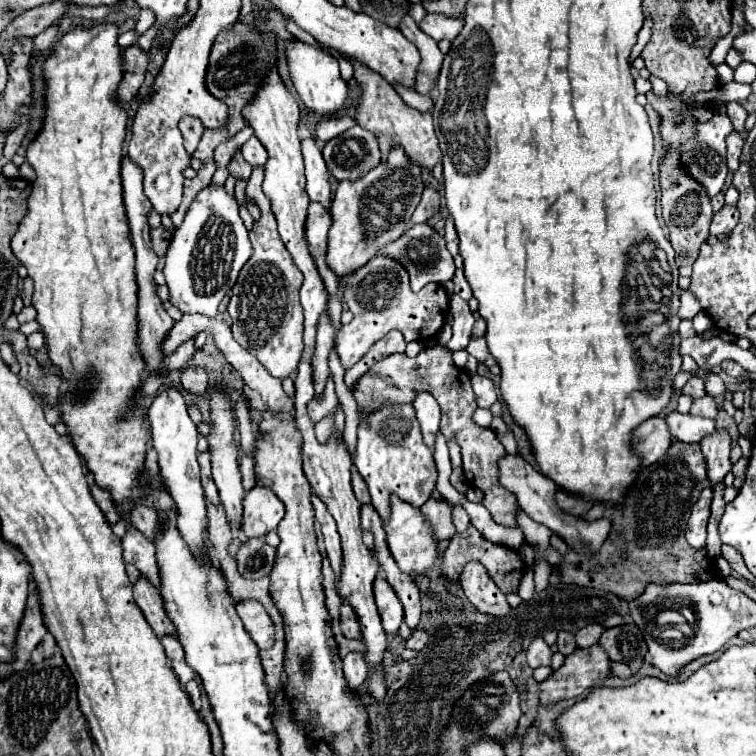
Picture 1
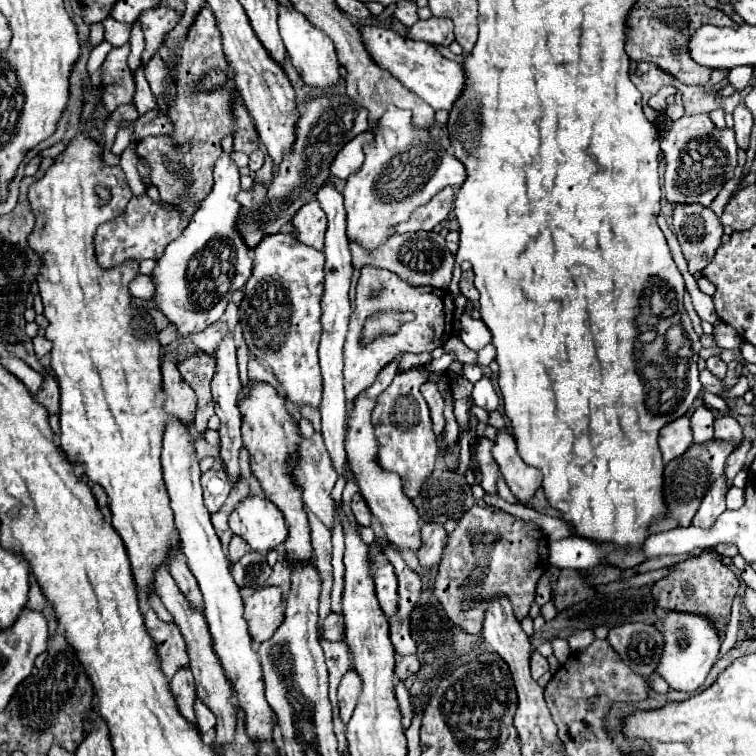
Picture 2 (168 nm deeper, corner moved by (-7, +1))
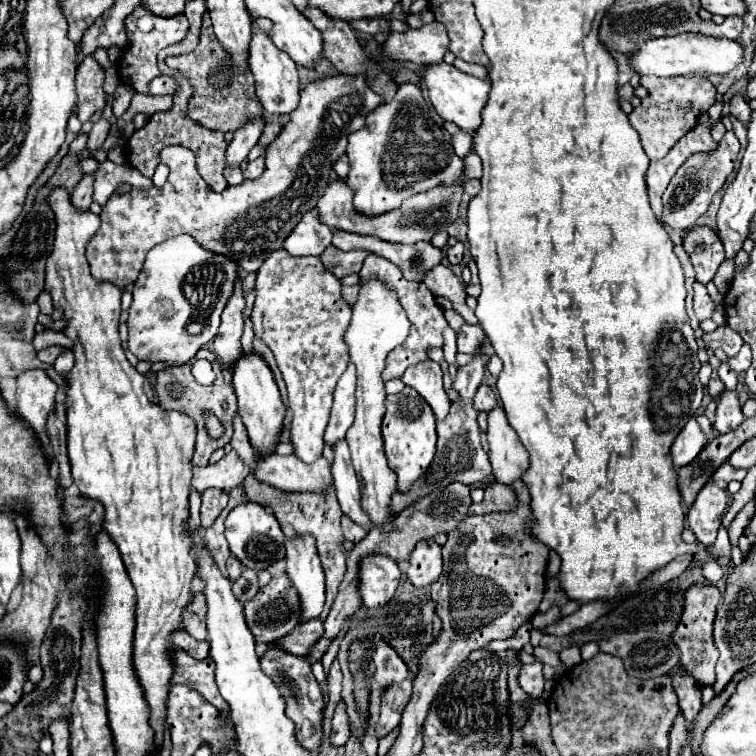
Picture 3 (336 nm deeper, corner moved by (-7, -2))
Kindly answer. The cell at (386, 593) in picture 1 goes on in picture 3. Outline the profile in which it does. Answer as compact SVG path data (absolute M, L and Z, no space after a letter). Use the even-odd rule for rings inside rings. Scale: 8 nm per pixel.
M364 556L360 560L360 598L368 608L384 606L396 592L400 568L388 556Z

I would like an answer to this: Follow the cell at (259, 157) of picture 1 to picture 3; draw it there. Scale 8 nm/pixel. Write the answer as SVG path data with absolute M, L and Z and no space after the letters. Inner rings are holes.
M256 158L252 162L248 162L246 170L244 170L244 178L258 178L264 172L264 158Z

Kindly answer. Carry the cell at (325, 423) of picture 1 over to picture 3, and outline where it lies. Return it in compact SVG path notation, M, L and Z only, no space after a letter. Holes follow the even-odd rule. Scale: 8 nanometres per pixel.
M268 454L266 458L258 458L252 476L284 492L324 492L332 478L326 458L316 460L316 464L304 464L292 454Z

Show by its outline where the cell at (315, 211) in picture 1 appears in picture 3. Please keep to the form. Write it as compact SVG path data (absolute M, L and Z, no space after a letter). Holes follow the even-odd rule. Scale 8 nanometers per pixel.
M316 210L306 212L290 236L284 240L282 248L292 256L320 256L326 246L330 246L332 228L320 224Z

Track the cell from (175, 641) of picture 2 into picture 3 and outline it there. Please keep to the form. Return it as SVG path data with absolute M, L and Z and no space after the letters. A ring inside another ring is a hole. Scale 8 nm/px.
M184 650L174 652L174 678L172 684L186 684L194 690L198 690L208 702L212 702L220 712L228 712L226 700L220 696L218 686L216 686L216 666L210 658L206 660L196 660Z

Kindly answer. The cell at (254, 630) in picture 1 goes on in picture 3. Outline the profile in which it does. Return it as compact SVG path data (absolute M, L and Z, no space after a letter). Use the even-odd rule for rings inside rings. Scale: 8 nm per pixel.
M286 574L274 576L264 588L260 588L256 598L252 598L244 604L244 616L246 616L246 624L248 624L250 632L254 634L256 644L270 644L270 642L286 636L288 632L292 632L300 624L302 612L300 612L298 592L292 586L290 578Z

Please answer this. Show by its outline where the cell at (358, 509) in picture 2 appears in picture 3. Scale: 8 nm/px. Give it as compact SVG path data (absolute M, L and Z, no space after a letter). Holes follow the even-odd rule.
M342 516L342 534L344 534L346 540L350 540L350 542L356 544L356 542L360 542L368 534L368 530L360 528L358 524L352 524L352 520L348 520L346 516Z

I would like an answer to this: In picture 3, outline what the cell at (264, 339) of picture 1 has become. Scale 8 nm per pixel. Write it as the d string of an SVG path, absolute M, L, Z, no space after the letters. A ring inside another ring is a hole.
M284 250L272 252L256 278L256 304L252 310L254 332L274 352L288 386L292 410L290 442L294 444L294 456L306 464L322 456L334 388L350 362L348 346L342 336L350 326L352 310L342 300L340 290L340 280L322 266L320 258L296 258Z

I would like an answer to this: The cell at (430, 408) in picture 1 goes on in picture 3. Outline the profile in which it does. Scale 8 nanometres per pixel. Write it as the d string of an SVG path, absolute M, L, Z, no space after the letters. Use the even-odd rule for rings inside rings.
M424 360L408 368L402 376L402 382L414 388L434 410L436 420L444 420L450 408L450 400L442 386L442 370L440 364L432 360Z

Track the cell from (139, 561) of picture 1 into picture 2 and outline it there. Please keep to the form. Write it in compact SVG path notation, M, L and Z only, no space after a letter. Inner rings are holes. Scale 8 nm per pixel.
M160 565L160 569L156 569L154 573L154 589L158 593L158 597L162 599L164 607L170 611L170 615L174 617L176 625L180 627L184 639L186 639L186 647L188 647L188 655L190 655L190 665L192 665L192 673L194 673L194 681L196 681L196 691L198 697L212 709L212 713L216 715L216 739L214 739L214 747L220 751L220 747L224 743L230 743L234 737L234 727L236 727L236 713L234 707L230 705L228 697L232 693L230 681L224 675L224 669L220 665L218 655L212 649L212 637L208 631L208 623L202 611L194 609L186 595L180 591L180 587L176 585L176 581L172 579L172 575L168 573L168 569L164 565Z

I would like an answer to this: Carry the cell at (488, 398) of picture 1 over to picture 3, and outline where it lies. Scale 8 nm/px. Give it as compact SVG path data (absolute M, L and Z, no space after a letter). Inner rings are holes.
M482 384L474 396L474 408L476 410L484 410L484 412L490 412L492 408L496 406L496 394L490 386Z

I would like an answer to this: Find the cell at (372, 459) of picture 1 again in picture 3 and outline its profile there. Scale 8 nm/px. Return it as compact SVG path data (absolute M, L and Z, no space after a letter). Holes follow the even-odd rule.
M404 388L400 394L388 394L386 398L386 416L382 422L384 450L388 466L396 472L398 490L406 492L412 482L416 482L424 470L430 466L436 450L436 418L428 410L428 404L413 389Z

